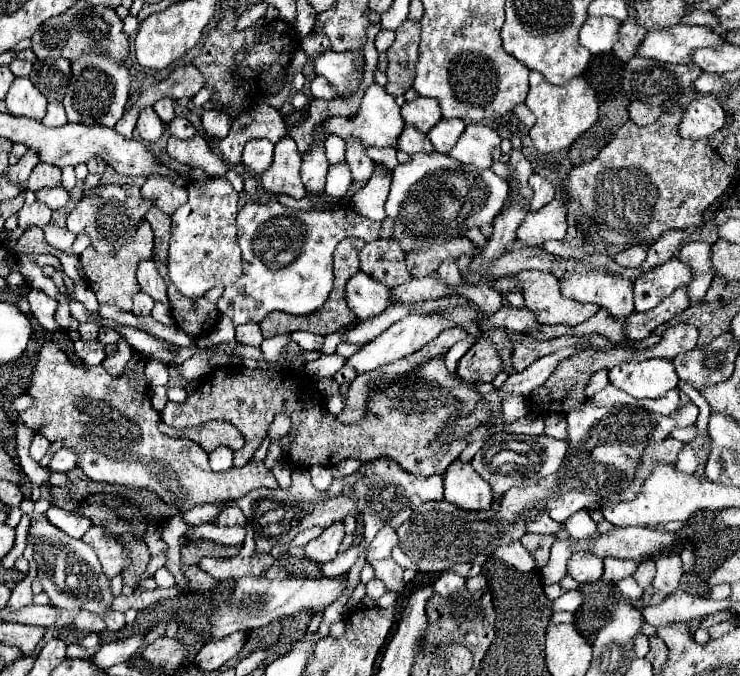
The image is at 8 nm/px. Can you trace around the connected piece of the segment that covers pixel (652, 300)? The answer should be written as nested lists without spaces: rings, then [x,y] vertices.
[[[677,257],[671,261],[665,261],[663,265],[657,265],[655,269],[649,269],[641,273],[635,279],[635,311],[649,311],[655,305],[659,305],[665,297],[669,297],[677,287],[689,285],[693,273],[691,269],[681,263]]]

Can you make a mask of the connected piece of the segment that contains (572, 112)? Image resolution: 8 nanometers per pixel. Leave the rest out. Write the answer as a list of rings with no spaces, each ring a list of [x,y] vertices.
[[[531,71],[531,89],[525,99],[525,105],[535,113],[537,121],[531,127],[529,135],[533,139],[535,149],[541,153],[551,153],[569,147],[581,133],[585,133],[599,115],[599,103],[595,97],[595,91],[583,77],[575,77],[567,81],[565,85],[551,85],[545,81],[545,77],[537,71]]]

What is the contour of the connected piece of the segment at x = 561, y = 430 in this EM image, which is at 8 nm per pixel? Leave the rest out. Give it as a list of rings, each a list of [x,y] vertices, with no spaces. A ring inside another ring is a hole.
[[[559,413],[545,415],[545,435],[567,443],[567,421],[565,421],[565,415],[559,415]]]

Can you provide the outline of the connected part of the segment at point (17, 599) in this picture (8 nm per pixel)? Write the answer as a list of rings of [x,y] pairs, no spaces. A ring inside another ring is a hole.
[[[23,579],[19,583],[15,583],[13,587],[13,595],[7,603],[7,607],[13,607],[13,609],[21,609],[25,605],[29,605],[33,601],[33,593],[31,593],[31,579]]]

